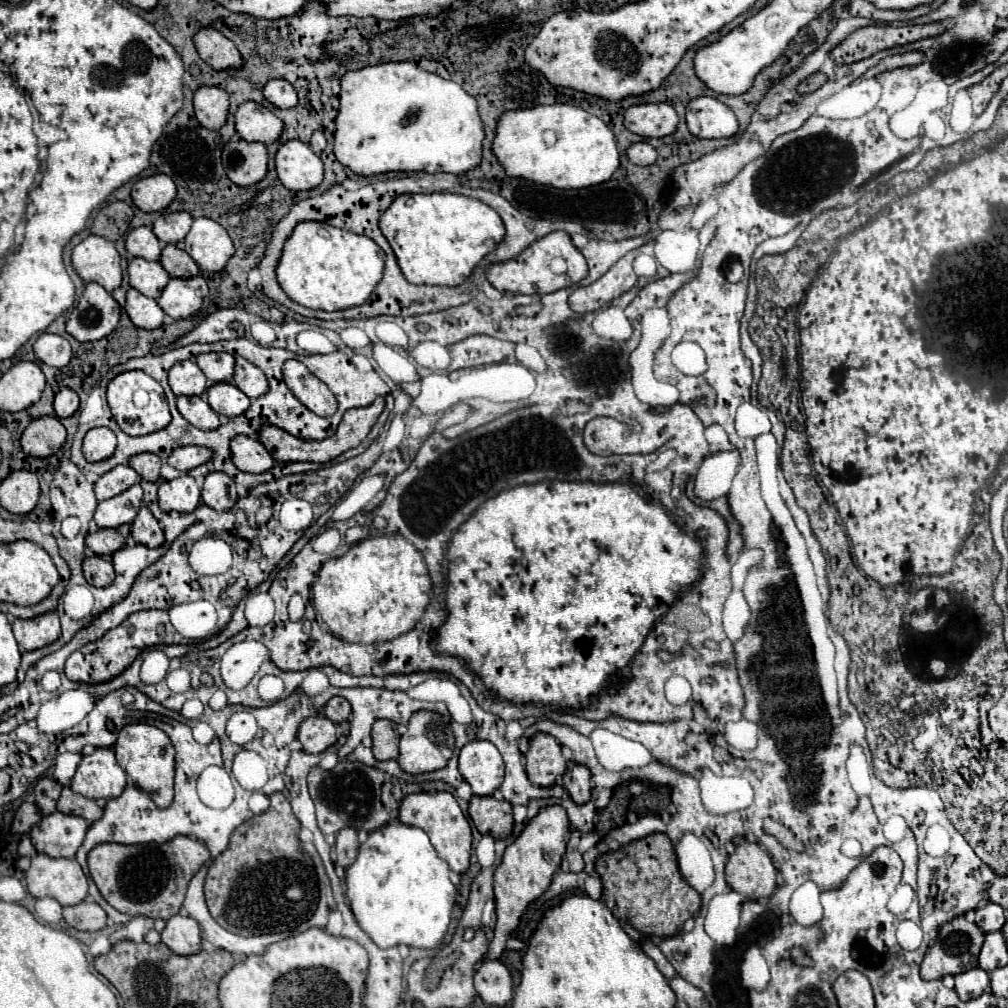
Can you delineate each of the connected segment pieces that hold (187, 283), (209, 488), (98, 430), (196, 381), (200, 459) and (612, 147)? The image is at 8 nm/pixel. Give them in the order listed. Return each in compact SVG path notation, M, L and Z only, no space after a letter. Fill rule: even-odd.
M202 275L192 279L174 277L168 281L166 289L156 301L166 315L174 319L186 319L202 307L206 295L208 295L208 285Z
M210 473L204 479L202 499L216 511L230 511L238 501L236 483L226 473Z
M94 427L84 437L82 451L90 463L98 463L112 457L114 449L116 449L116 435L108 427Z
M194 359L176 363L170 369L168 375L168 383L172 387L172 391L180 397L180 395L202 395L208 389L208 379L206 375L200 371L200 367L196 365Z
M194 445L192 447L178 447L178 449L174 449L170 453L170 457L166 459L166 463L186 473L186 471L190 471L190 469L194 469L194 467L204 465L206 461L210 461L212 455L214 453L208 447L194 447Z
M566 103L504 113L498 121L492 149L510 177L524 177L556 189L584 189L600 185L620 167L616 137L610 129L606 131L606 123L584 109ZM544 131L556 133L556 141L552 145L546 145Z

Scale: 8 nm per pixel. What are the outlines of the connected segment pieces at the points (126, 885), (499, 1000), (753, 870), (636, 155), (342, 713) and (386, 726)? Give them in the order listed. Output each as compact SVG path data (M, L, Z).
M180 835L160 845L96 845L88 853L88 871L102 897L120 913L126 913L130 917L146 915L152 919L170 919L180 911L190 879L208 859L210 853L204 843Z
M484 961L474 975L474 987L488 1005L504 1007L512 1001L512 975L500 961Z
M748 841L736 845L734 855L730 855L726 863L726 881L750 901L768 899L778 887L772 857L758 843Z
M640 141L640 143L630 145L628 151L626 151L626 155L636 165L652 165L656 161L656 151L646 141Z
M332 697L324 707L324 715L334 723L346 721L350 717L350 711L350 703L344 697Z
M378 719L372 727L372 753L378 761L388 761L398 757L398 743L400 743L400 733L394 721L388 719Z

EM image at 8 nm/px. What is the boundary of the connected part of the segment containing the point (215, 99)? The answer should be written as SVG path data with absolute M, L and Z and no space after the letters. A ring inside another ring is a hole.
M200 87L194 95L196 119L206 129L220 129L228 119L228 93L220 87Z

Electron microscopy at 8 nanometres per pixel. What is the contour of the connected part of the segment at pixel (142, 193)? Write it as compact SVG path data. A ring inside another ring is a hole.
M152 175L140 179L132 187L132 199L144 213L166 209L176 197L176 185L168 175Z

